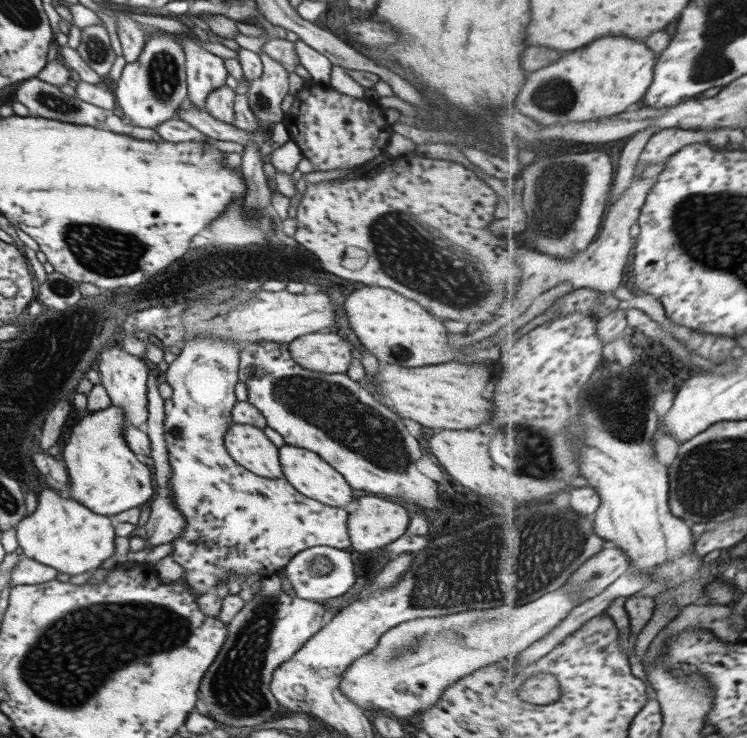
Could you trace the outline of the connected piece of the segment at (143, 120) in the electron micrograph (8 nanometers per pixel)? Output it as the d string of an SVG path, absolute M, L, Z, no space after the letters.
M158 30L153 34L152 38L145 40L145 46L134 62L126 63L121 76L116 81L116 89L113 92L117 100L117 112L129 116L135 126L142 126L153 129L157 124L170 120L171 118L178 118L178 110L180 105L188 98L187 91L187 74L185 53L183 46L172 33L167 33Z

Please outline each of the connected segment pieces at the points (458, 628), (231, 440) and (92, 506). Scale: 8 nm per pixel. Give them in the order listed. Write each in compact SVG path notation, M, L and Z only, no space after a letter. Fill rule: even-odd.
M568 587L550 592L546 596L524 606L502 605L488 610L466 610L446 616L418 617L408 620L385 632L378 644L364 656L354 660L346 669L340 683L340 690L356 705L376 713L391 712L400 720L425 711L440 698L442 691L457 682L463 676L470 675L480 668L497 663L506 657L518 657L542 637L548 636L562 624L566 617L579 605L583 598L580 591L571 591Z
M234 424L223 437L228 455L244 469L267 479L283 477L279 449L262 429Z
M110 406L98 412L86 412L72 428L60 461L68 470L72 491L70 497L96 514L112 516L139 507L154 496L152 471L139 462L128 448L124 433L126 414L120 407Z

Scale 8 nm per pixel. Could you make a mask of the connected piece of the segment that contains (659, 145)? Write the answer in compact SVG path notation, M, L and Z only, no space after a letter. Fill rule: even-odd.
M666 128L666 130L658 131L654 136L654 140L650 140L650 144L643 152L642 160L644 168L649 164L659 163L668 160L670 156L674 156L676 152L680 152L684 146L688 144L696 144L696 142L710 142L710 144L718 144L718 146L726 146L730 142L730 130L716 130L702 132L691 130L680 130L680 128Z

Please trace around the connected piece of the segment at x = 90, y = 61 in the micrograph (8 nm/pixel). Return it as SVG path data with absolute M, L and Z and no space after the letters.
M90 25L83 28L77 52L91 70L100 76L106 76L110 72L117 57L104 25Z

